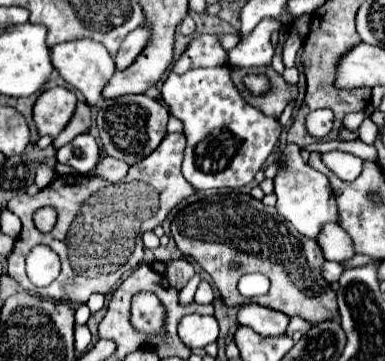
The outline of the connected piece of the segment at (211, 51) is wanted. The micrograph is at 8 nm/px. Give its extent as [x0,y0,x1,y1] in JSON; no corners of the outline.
[172,35,228,73]

